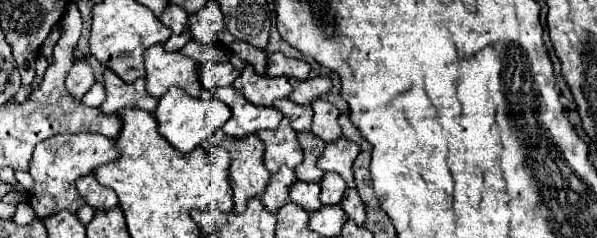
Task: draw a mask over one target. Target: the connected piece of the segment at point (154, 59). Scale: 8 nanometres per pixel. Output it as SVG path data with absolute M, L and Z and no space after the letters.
M162 45L146 49L146 91L160 99L170 87L182 87L190 97L200 97L198 65L182 53L168 53Z

